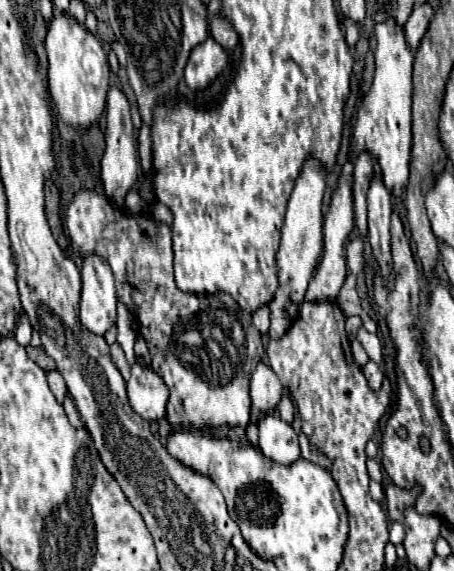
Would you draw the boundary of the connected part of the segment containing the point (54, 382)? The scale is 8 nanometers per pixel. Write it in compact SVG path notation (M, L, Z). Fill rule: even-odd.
M53 370L53 372L47 372L47 380L49 380L49 388L51 388L51 392L55 394L57 402L63 404L65 396L67 396L67 386L65 386L63 376L61 376L57 370Z

